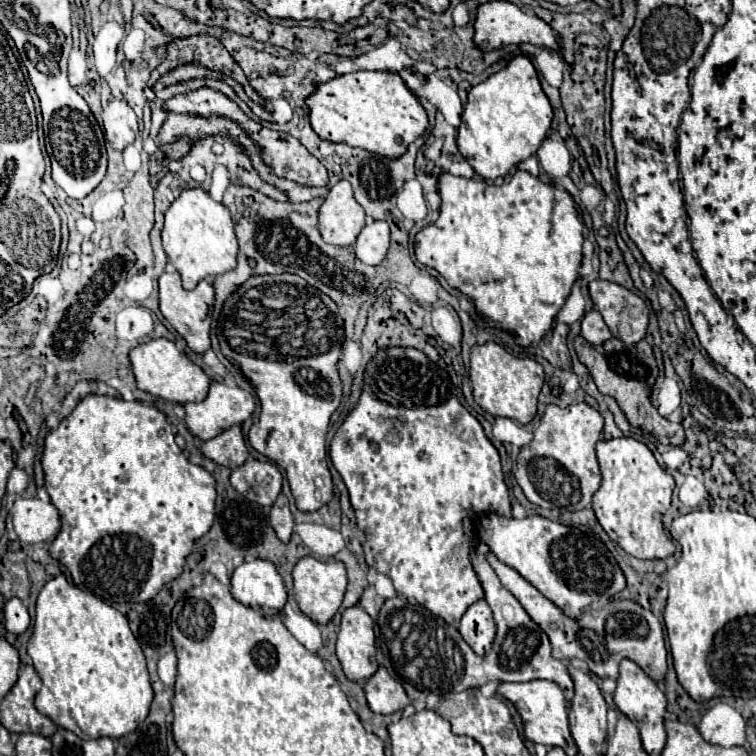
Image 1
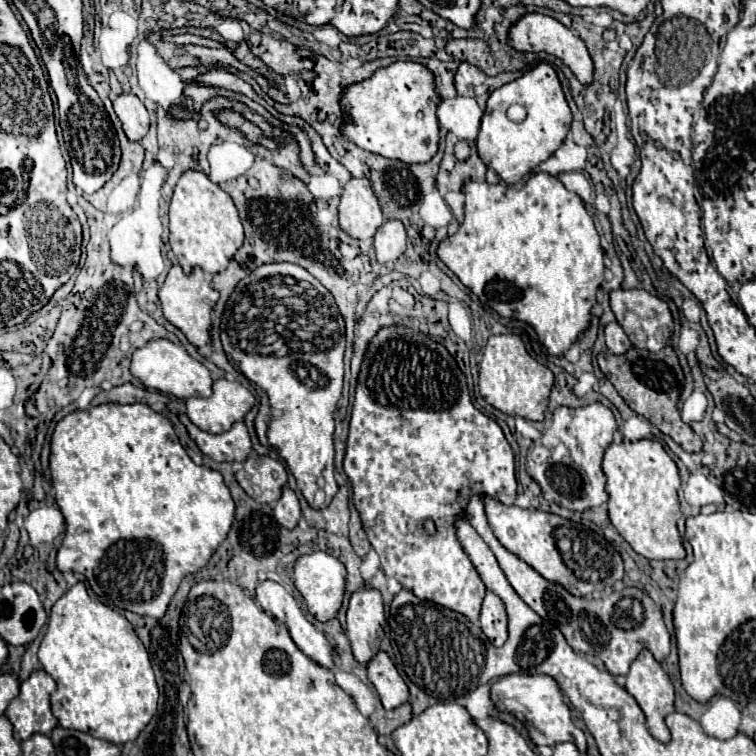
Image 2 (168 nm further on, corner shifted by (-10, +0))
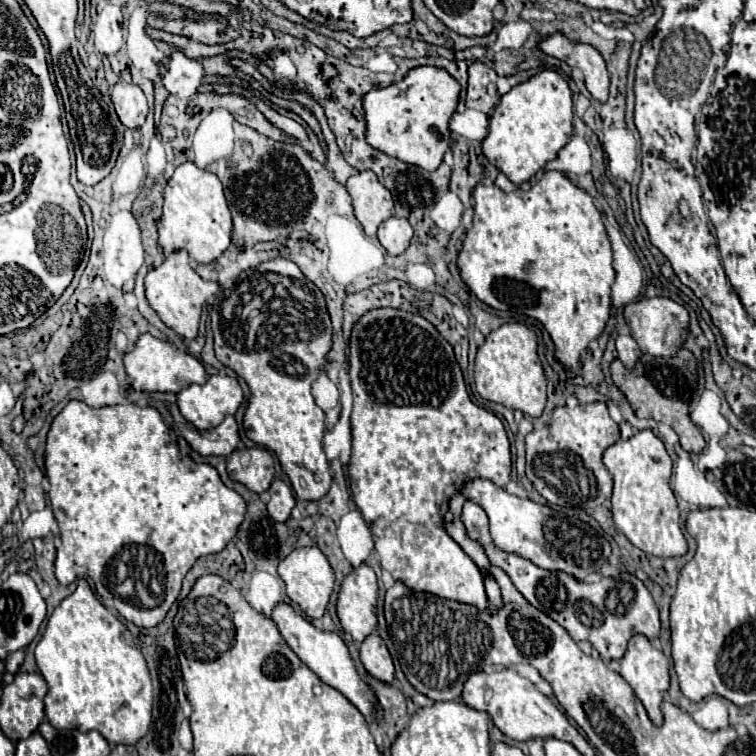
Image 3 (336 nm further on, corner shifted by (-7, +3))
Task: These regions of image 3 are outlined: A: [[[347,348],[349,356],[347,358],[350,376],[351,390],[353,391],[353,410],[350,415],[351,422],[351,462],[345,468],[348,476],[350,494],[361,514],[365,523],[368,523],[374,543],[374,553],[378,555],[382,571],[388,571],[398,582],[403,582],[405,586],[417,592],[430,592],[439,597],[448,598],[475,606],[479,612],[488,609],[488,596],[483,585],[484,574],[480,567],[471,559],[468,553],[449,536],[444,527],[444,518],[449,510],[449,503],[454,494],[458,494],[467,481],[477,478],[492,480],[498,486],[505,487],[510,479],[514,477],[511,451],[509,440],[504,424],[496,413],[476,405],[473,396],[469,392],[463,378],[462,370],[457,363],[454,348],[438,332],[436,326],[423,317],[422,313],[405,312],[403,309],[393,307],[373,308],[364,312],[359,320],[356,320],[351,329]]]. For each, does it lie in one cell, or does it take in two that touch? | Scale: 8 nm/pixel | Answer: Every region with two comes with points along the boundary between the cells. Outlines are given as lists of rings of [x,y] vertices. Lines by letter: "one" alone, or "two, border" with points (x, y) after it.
A: one

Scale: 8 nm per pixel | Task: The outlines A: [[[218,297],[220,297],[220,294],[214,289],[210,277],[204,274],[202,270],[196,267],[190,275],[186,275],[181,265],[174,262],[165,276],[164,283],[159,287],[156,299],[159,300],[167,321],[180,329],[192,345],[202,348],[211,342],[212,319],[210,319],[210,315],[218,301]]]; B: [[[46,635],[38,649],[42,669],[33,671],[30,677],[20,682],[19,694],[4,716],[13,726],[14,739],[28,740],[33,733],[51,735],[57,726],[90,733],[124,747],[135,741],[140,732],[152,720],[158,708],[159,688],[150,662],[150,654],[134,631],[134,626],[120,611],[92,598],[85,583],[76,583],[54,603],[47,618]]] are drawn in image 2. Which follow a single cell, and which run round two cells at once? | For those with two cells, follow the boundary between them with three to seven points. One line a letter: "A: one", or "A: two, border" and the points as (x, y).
A: one
B: two, border (43, 667), (43, 670), (55, 682), (55, 690), (50, 696), (50, 709), (59, 725)

